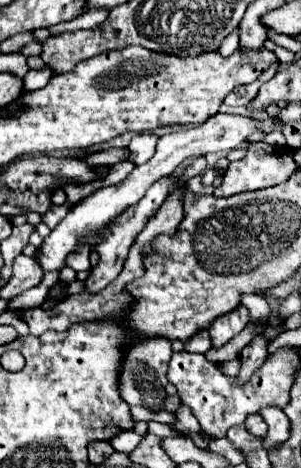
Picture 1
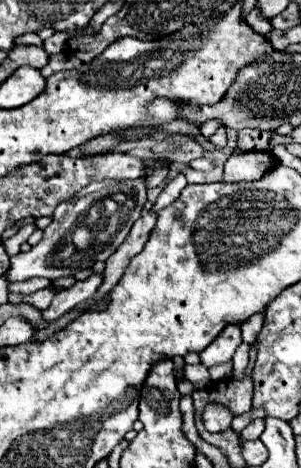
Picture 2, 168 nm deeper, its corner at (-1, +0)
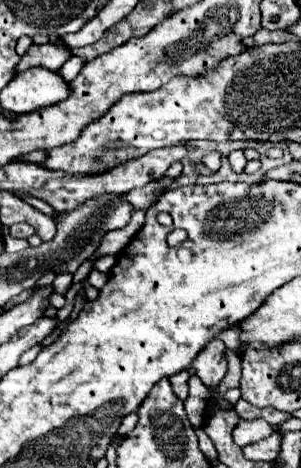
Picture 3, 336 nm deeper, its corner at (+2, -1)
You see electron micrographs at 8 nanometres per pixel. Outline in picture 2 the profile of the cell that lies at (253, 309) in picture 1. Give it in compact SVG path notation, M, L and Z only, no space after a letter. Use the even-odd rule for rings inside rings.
M241 343L233 355L233 373L231 373L231 379L241 379L245 375L245 369L247 369L247 363L249 363L249 345L247 343Z

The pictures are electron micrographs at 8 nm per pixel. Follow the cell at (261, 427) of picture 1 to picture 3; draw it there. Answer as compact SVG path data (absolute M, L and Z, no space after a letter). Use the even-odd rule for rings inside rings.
M240 420L234 428L234 442L238 446L254 444L262 438L268 438L268 434L272 434L272 432L274 432L274 428L264 420Z

